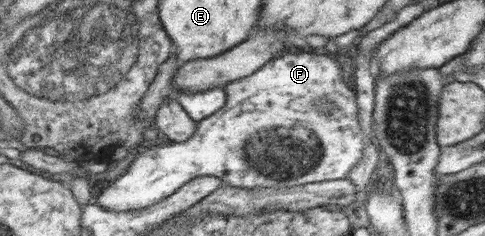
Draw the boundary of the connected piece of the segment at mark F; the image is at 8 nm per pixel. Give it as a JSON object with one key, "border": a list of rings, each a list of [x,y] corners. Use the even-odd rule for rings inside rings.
{"border":[[[299,52],[296,54],[284,54],[278,56],[266,65],[263,65],[252,75],[237,79],[236,81],[226,84],[226,94],[228,94],[228,103],[222,106],[214,115],[206,119],[200,119],[197,122],[197,128],[194,135],[183,142],[164,141],[164,144],[150,145],[150,147],[134,151],[135,158],[131,162],[126,172],[119,176],[110,186],[104,189],[98,196],[96,203],[102,205],[104,209],[116,210],[119,212],[141,211],[144,208],[150,208],[154,204],[173,196],[180,191],[182,187],[198,177],[210,176],[219,177],[226,184],[234,187],[256,188],[256,187],[294,187],[295,185],[304,185],[305,183],[316,183],[318,181],[330,181],[345,178],[344,175],[356,165],[360,159],[362,151],[362,133],[356,121],[356,105],[354,105],[354,93],[340,81],[340,63],[328,54],[318,55],[308,52]],[[318,102],[330,102],[332,104],[329,110],[318,109]]]}

